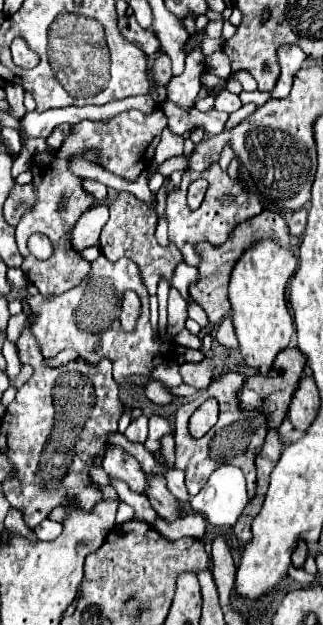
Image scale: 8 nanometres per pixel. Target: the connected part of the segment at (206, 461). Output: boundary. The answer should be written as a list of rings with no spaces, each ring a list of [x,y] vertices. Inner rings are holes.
[[[221,373],[217,375],[211,385],[199,393],[199,397],[187,405],[183,405],[177,411],[177,421],[175,421],[175,467],[185,471],[185,485],[189,495],[195,495],[203,489],[203,485],[207,483],[209,475],[219,469],[221,465],[235,465],[239,467],[245,477],[247,477],[247,491],[249,491],[249,499],[255,497],[255,457],[263,445],[263,439],[267,435],[267,427],[265,427],[265,413],[253,411],[253,413],[243,413],[239,409],[239,401],[237,401],[237,393],[243,387],[243,375],[241,373]],[[209,397],[215,397],[219,401],[219,421],[209,429],[207,435],[203,435],[201,439],[195,439],[189,435],[189,417],[193,415],[193,411]]]

